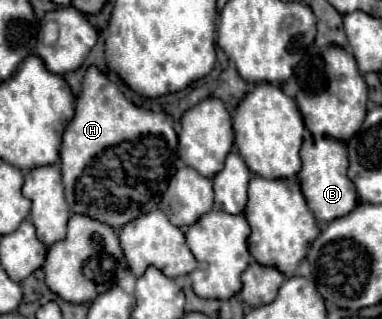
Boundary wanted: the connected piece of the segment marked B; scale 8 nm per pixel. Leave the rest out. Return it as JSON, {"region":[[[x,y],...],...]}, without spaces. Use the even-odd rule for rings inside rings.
{"region":[[[309,132],[303,140],[301,148],[301,172],[297,174],[303,196],[307,198],[307,206],[313,210],[319,222],[331,222],[349,214],[357,206],[357,190],[355,184],[347,178],[347,146],[335,138],[313,138]]]}

